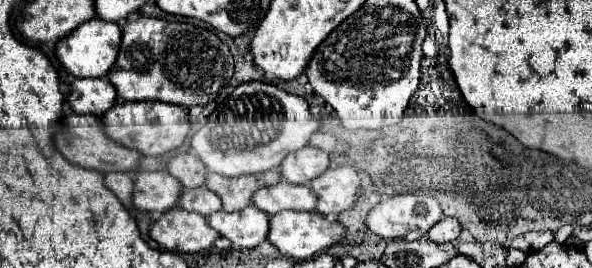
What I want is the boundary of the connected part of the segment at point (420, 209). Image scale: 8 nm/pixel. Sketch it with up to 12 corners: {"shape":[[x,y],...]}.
{"shape":[[427,193],[381,201],[367,227],[383,237],[429,231],[443,217]]}

